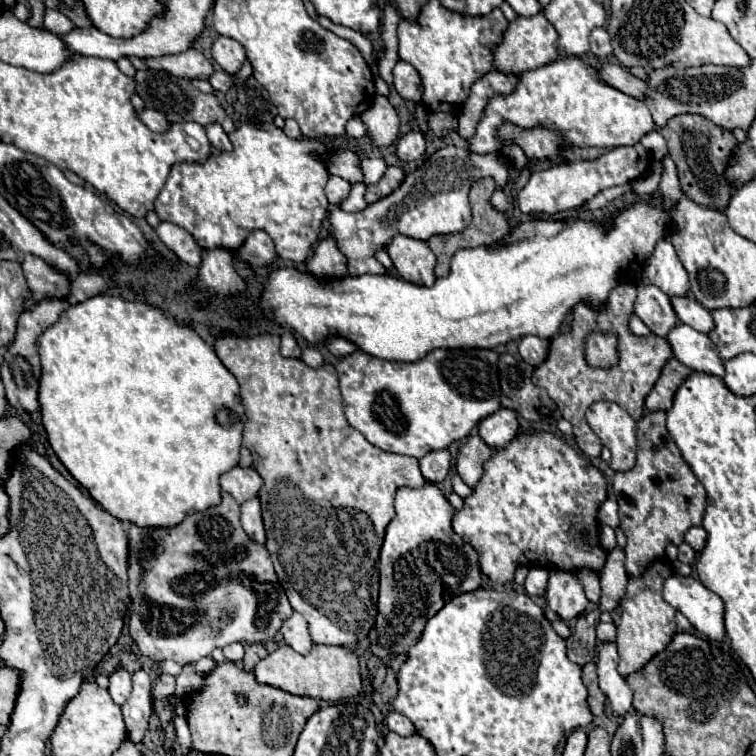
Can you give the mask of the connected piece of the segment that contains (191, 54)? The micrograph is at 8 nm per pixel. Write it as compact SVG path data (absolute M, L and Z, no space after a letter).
M189 48L183 54L175 54L175 56L163 56L163 58L149 58L145 60L145 64L153 70L165 70L173 76L179 78L201 78L201 80L209 80L213 76L213 66L211 62L197 52L195 48Z

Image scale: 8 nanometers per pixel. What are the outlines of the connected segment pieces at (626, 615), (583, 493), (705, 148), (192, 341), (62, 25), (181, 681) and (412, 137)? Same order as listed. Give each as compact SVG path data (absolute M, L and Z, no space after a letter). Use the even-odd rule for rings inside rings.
M653 562L645 572L643 572L643 576L641 578L629 578L629 584L627 584L627 594L625 594L625 598L621 600L621 620L619 620L619 624L617 624L617 648L619 648L619 674L621 676L629 676L629 674L635 674L635 672L639 672L655 654L659 654L661 650L665 650L667 648L667 644L671 642L671 638L673 638L673 634L677 632L677 626L675 626L675 620L673 620L673 616L675 616L676 610L672 606L669 606L665 600L663 600L663 596L661 596L661 586L663 586L663 582L665 582L665 578L669 576L669 568L663 564L663 562Z
M521 432L509 446L487 460L485 474L473 490L473 496L465 498L463 510L453 518L453 530L477 550L481 572L495 584L511 582L517 564L527 564L529 568L541 566L547 570L579 570L589 566L599 572L607 552L599 546L599 524L595 514L599 504L607 498L605 490L607 484L603 474L575 454L559 436L549 432Z
M679 114L661 128L663 138L667 140L669 156L677 166L681 190L701 206L725 208L735 188L731 188L723 176L727 166L727 158L737 146L737 138L731 130L721 130L721 126L709 122L709 118L699 114Z
M99 294L81 304L69 306L59 316L59 320L39 336L37 348L41 354L41 368L43 368L39 380L39 406L41 406L39 410L41 410L41 424L47 432L47 440L57 458L71 472L71 476L83 488L87 488L93 500L97 500L109 514L113 514L121 522L131 522L141 528L169 528L181 524L189 512L207 510L209 506L217 506L221 502L219 476L237 466L239 460L243 404L239 400L237 378L229 374L229 370L221 364L217 354L189 326L181 326L175 320L163 316L159 308Z
M45 8L45 16L43 16L43 26L59 36L63 34L69 34L69 30L73 30L73 22L69 22L69 18L65 14L61 14L59 10L51 10L51 8Z
M189 664L189 666L183 666L183 672L177 676L175 694L177 694L177 698L185 698L185 694L189 694L201 686L203 686L203 678L195 672L193 664Z
M407 132L397 140L397 158L403 162L419 160L425 154L425 138L421 132Z

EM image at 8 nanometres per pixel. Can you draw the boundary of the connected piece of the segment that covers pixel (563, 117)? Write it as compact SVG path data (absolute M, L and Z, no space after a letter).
M575 56L559 58L537 70L527 70L519 74L517 86L511 94L493 96L483 110L475 134L467 140L471 150L499 152L505 146L499 136L499 130L505 122L511 122L523 130L537 126L547 128L557 134L567 148L633 146L641 140L641 136L657 128L641 100L601 84L595 76L595 68L587 66L581 58Z

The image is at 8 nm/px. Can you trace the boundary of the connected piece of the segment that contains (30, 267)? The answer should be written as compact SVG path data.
M25 256L23 260L23 272L27 278L27 284L33 292L33 298L25 302L25 308L31 308L35 302L43 298L67 298L69 294L69 280L67 276L53 270L49 264L45 264L37 256Z

